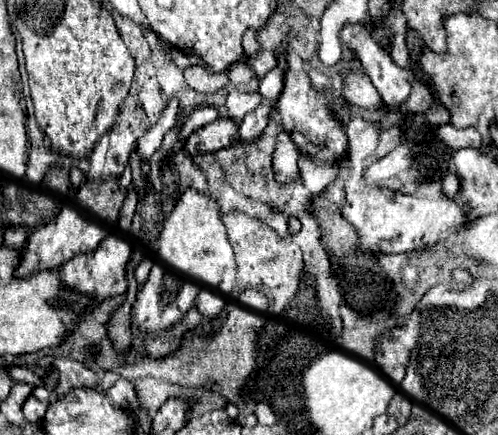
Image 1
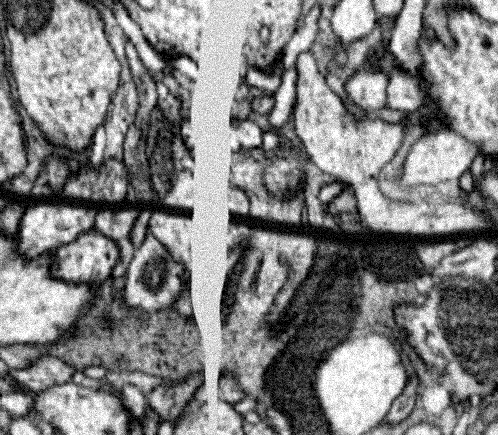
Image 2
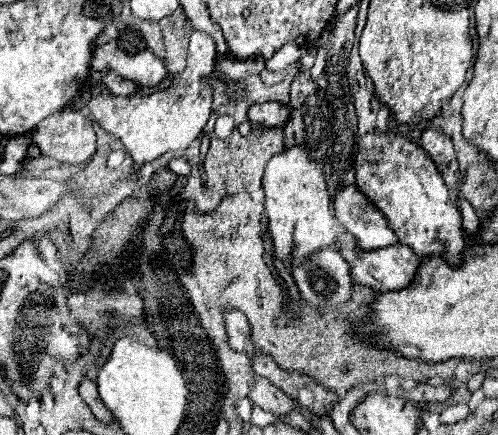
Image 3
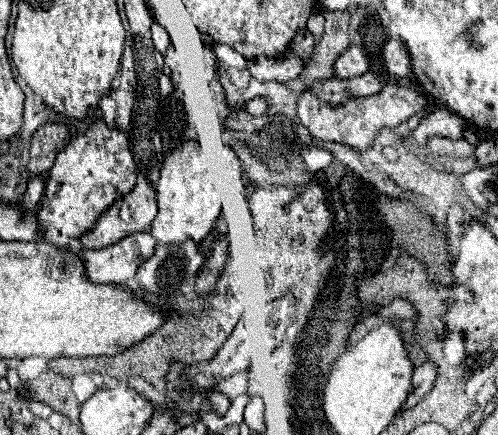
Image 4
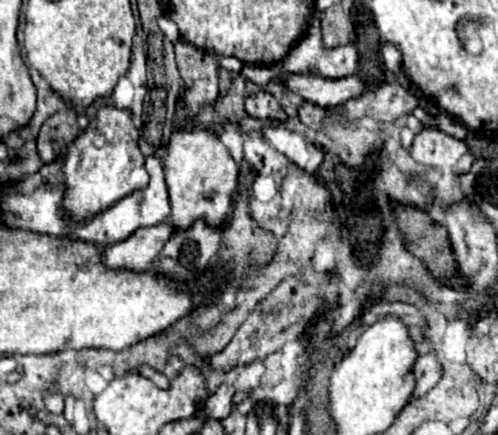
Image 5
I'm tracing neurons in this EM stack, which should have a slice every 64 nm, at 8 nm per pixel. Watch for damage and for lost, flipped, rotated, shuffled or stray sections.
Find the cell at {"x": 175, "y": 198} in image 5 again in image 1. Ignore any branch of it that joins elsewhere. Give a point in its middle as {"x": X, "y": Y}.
{"x": 194, "y": 260}

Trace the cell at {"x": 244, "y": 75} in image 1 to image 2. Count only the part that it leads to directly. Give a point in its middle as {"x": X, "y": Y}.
{"x": 268, "y": 80}

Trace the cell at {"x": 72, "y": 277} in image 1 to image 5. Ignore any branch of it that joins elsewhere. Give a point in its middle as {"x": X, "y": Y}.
{"x": 145, "y": 245}

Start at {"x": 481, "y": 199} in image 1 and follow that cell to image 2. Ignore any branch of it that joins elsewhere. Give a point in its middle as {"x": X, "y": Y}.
{"x": 480, "y": 165}

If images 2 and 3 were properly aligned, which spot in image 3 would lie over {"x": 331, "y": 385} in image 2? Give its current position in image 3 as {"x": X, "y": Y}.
{"x": 178, "y": 396}

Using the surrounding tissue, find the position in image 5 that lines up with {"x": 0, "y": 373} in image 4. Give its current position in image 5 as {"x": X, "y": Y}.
{"x": 8, "y": 371}

